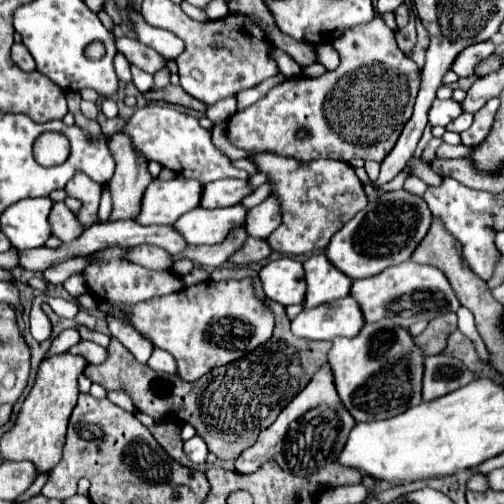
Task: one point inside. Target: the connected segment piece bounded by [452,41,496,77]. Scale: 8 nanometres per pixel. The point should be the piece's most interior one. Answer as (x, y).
(466, 63)

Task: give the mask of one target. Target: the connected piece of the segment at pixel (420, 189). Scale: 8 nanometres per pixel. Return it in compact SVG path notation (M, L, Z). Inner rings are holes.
M408 177L404 181L404 189L410 191L410 193L414 193L414 195L422 195L426 191L426 183L422 179L418 179L418 177Z

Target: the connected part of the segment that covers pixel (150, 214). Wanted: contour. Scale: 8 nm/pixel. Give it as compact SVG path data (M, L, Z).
M152 179L134 221L140 225L172 225L180 215L198 207L200 191L202 185L194 179Z

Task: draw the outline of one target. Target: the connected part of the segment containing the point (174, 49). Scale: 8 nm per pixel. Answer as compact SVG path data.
M128 7L126 11L128 11L128 19L134 25L136 37L142 45L152 47L154 51L158 51L164 57L176 57L176 55L180 55L180 51L184 51L184 43L172 31L148 25L146 19L142 17L142 13L136 11L134 7Z

